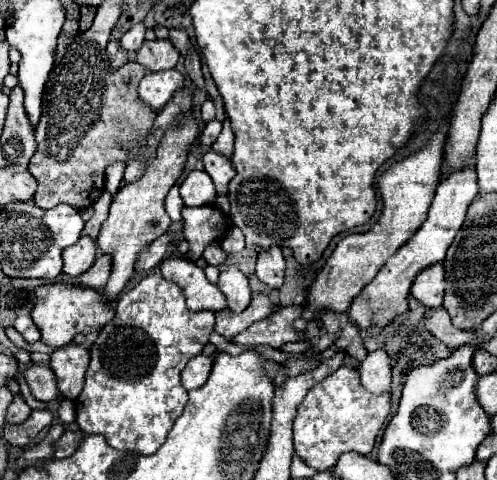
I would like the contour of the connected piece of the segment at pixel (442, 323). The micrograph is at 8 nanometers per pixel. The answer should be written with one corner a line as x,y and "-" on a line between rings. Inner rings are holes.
444,308
432,310
430,318
424,320
424,326
428,328
430,334
434,334
440,342
444,342
448,348
458,348
464,344
472,344
480,328
470,328
470,330
460,330
450,322
450,316

